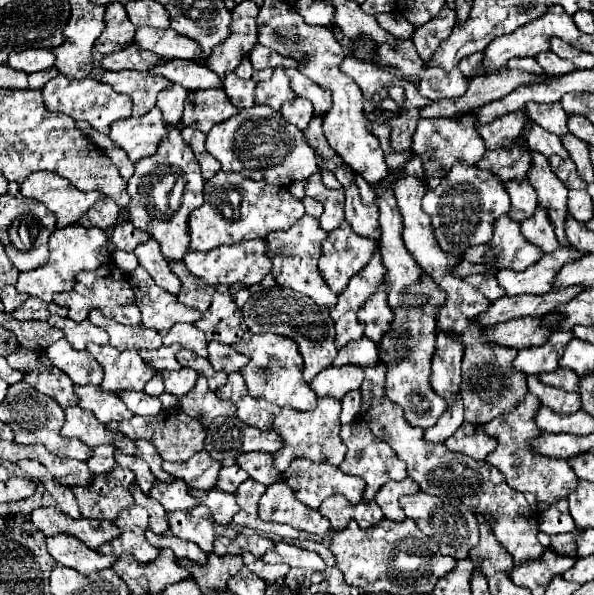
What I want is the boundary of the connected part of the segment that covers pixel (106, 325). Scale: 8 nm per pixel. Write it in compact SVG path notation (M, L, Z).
M90 310L88 320L94 326L100 326L108 332L110 344L118 350L156 350L162 346L162 338L166 332L160 330L146 330L142 324L138 326L122 326L120 322L114 322L100 314L98 310Z

